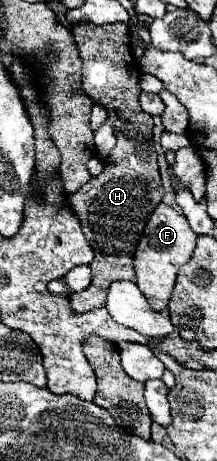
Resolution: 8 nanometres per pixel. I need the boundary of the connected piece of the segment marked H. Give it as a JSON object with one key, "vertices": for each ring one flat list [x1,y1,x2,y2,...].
{"vertices":[[79,23,73,27,73,37,79,49,79,57,83,59,83,91,93,99,93,103,99,103,107,109,109,121,115,127,117,135,117,145,111,151,111,155,105,159,105,169,99,177,93,177,81,191,69,195,69,203,73,211,77,213,83,233,89,241,89,245,95,251,95,259,91,261,91,285,81,291,81,293,71,293,69,301,75,313,85,313,97,307,105,305,105,295,107,289,113,281,117,279,129,279,135,281,135,271,133,271,133,253,137,249,141,231,147,223,147,217,153,213,153,209,161,203,163,199,163,183,159,177,159,167,157,167,157,153,153,147,151,139,151,129,153,129,153,117,139,107,139,73,135,67,135,57,131,53,131,43,129,43,129,27,125,23,113,23,113,25,93,25,93,23]]}

